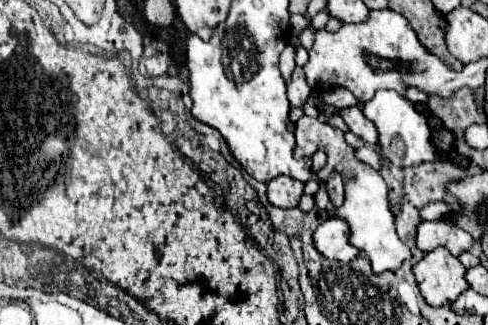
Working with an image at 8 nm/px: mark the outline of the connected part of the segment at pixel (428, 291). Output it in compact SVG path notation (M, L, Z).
M446 247L426 253L424 259L414 265L414 275L422 297L432 307L452 305L454 299L470 287L466 281L466 267L458 257L450 255Z

